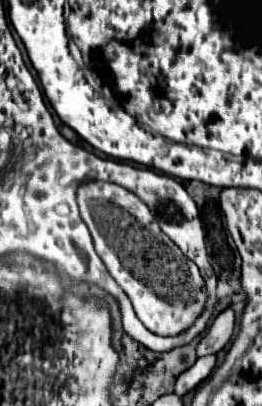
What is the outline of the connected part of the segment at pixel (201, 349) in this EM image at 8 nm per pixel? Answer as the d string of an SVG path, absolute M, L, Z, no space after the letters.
M226 308L222 314L218 314L216 320L212 322L210 330L198 344L198 350L196 350L198 356L208 356L208 354L220 352L230 342L232 334L234 334L234 324L236 324L236 316L234 316L232 308Z

